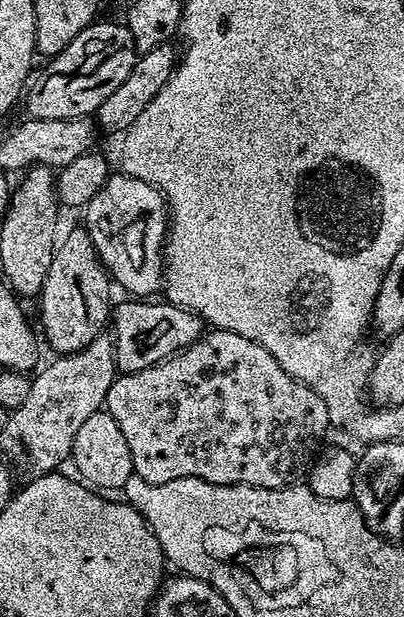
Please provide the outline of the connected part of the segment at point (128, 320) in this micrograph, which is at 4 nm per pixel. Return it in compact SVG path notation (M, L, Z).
M126 300L113 307L112 337L114 339L114 364L118 374L135 374L177 354L179 350L198 341L204 333L204 323L199 314L173 306L165 300Z

